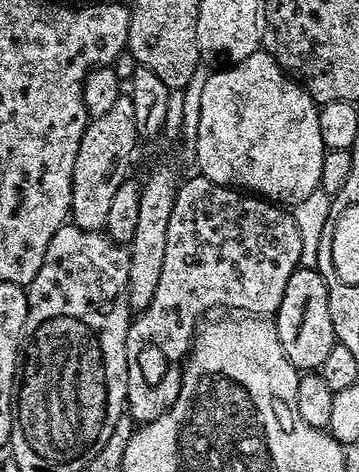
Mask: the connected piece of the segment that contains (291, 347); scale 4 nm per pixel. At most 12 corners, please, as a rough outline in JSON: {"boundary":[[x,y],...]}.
{"boundary":[[297,268],[276,314],[299,371],[321,370],[336,343],[328,287]]}

